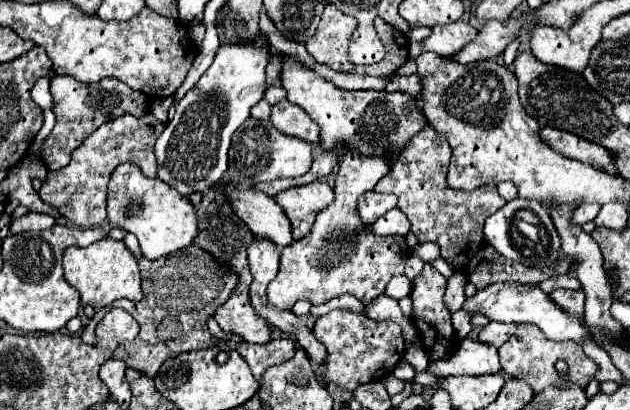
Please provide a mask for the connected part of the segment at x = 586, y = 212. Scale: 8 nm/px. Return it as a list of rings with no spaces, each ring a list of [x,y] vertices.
[[[583,204],[581,208],[575,210],[575,214],[573,214],[573,222],[575,222],[575,224],[591,222],[591,220],[595,220],[595,216],[599,214],[599,210],[601,210],[601,208],[597,208],[597,204]]]

